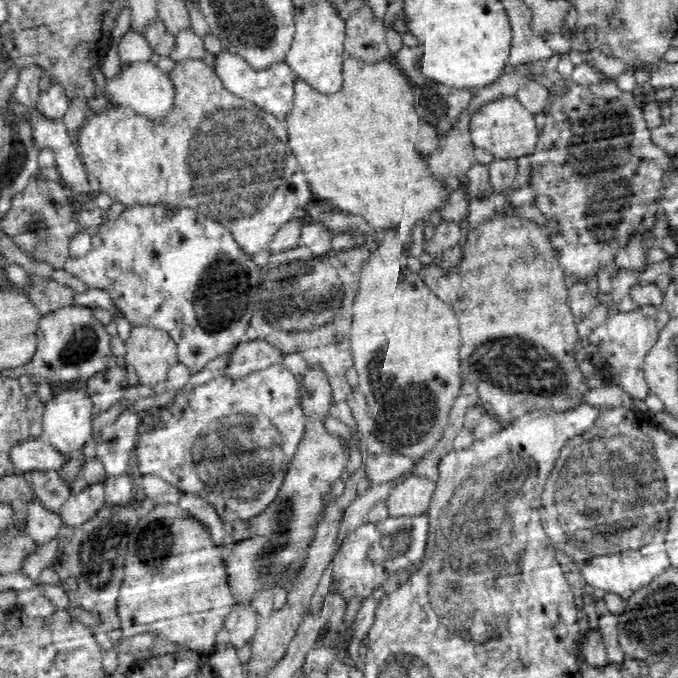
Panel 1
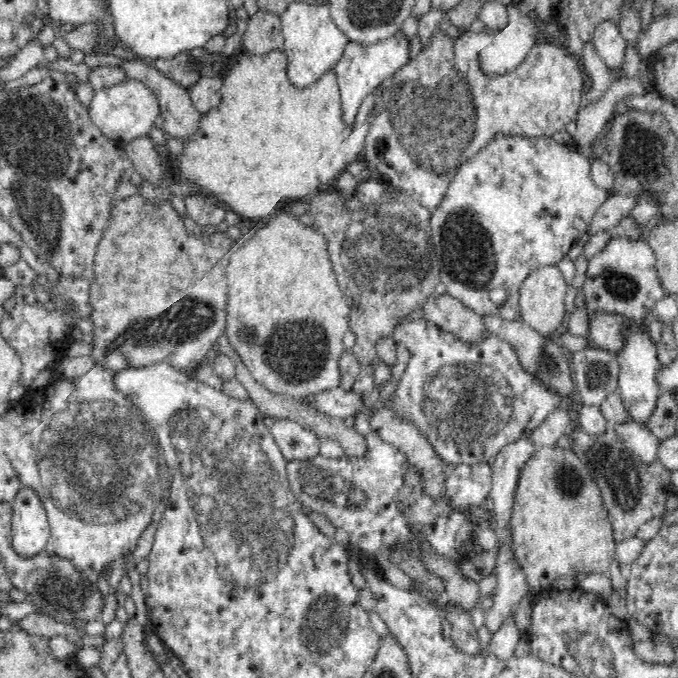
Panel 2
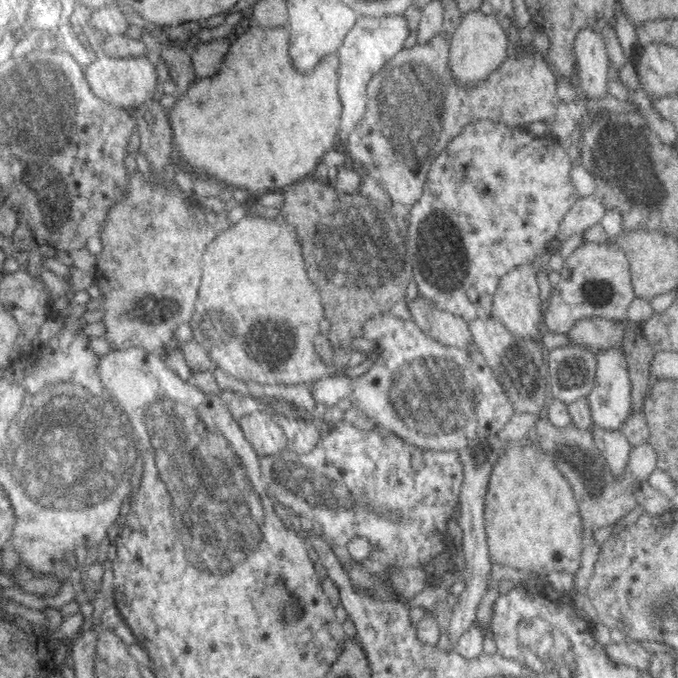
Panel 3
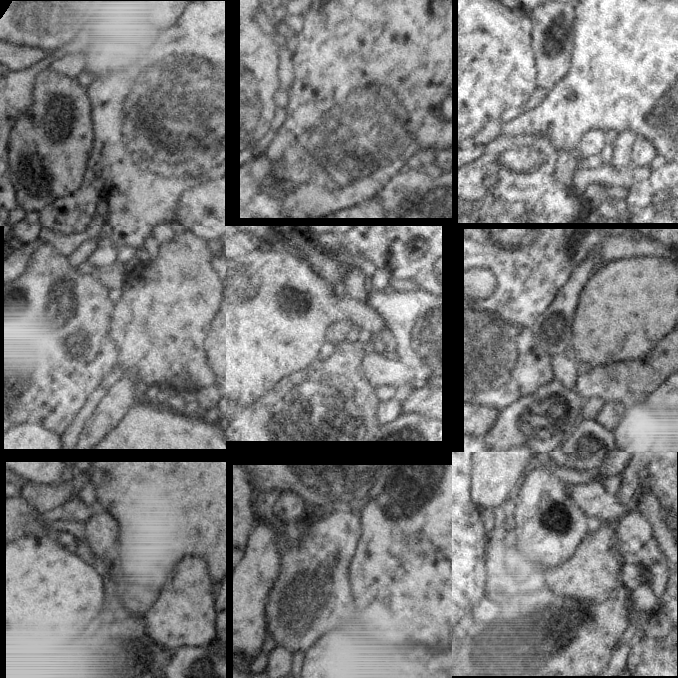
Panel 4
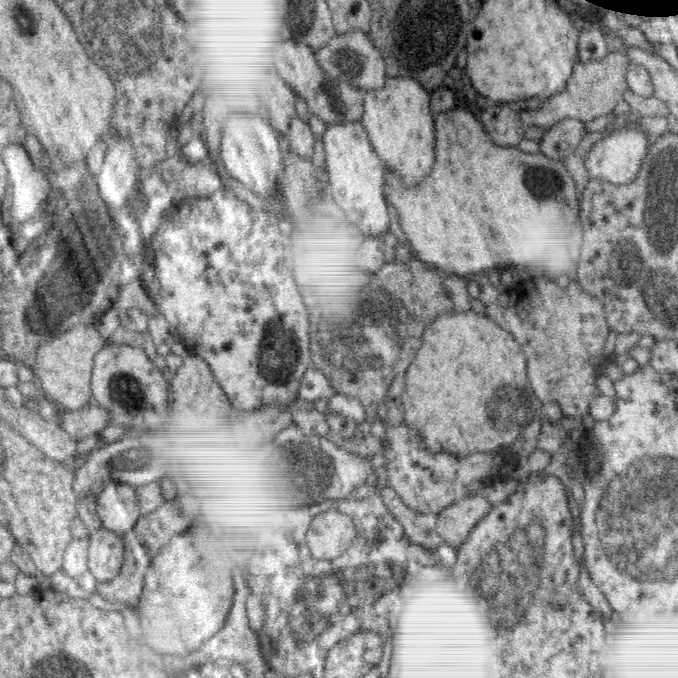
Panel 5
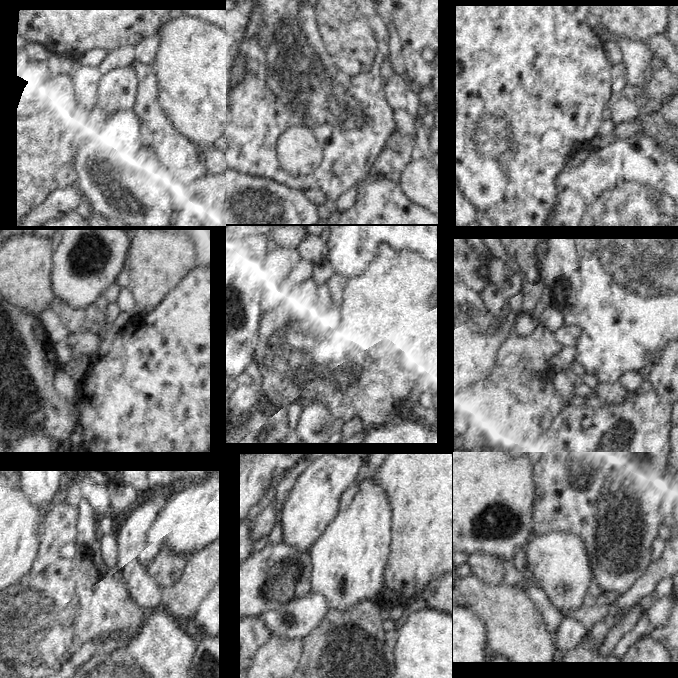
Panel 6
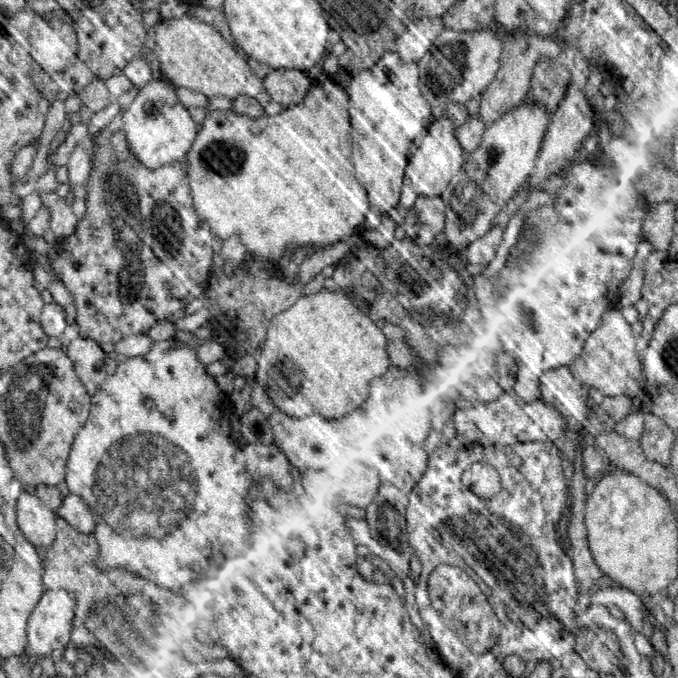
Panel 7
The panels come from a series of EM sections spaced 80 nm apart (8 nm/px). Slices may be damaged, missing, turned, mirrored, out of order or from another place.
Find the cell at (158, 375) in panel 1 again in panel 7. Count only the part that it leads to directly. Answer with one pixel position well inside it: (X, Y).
(610, 361)

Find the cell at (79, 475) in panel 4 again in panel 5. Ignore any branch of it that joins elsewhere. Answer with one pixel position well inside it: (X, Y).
(558, 143)

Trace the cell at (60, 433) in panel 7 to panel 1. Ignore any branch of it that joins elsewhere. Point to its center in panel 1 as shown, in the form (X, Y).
(676, 370)

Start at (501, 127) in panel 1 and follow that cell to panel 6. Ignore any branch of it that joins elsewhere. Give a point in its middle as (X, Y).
(558, 560)

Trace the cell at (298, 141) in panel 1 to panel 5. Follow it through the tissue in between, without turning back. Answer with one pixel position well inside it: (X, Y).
(482, 206)

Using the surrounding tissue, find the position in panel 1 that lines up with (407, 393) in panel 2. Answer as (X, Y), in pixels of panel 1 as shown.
(299, 438)

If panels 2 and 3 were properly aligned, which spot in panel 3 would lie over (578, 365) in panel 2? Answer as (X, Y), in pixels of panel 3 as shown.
(549, 360)

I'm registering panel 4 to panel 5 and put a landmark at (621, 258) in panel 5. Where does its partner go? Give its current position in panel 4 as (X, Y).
(75, 352)

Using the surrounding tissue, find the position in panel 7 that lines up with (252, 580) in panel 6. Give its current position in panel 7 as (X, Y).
(477, 53)

